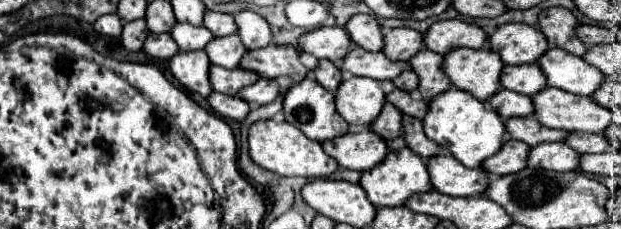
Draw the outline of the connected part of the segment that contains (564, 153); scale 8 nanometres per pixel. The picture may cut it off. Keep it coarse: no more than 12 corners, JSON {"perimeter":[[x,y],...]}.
{"perimeter":[[563,142],[529,150],[527,166],[577,170],[579,154]]}

